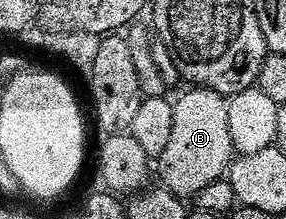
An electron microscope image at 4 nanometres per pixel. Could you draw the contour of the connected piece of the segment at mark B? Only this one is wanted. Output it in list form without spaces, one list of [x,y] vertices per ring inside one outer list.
[[[202,87],[190,91],[192,93],[174,102],[173,135],[169,139],[169,147],[165,147],[157,161],[162,188],[182,199],[195,199],[211,184],[224,180],[236,156],[228,98]]]

